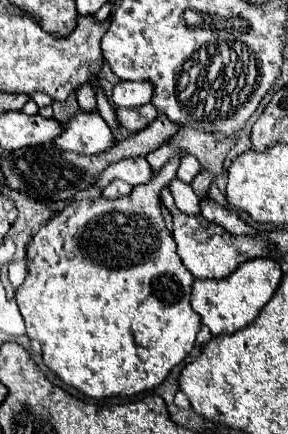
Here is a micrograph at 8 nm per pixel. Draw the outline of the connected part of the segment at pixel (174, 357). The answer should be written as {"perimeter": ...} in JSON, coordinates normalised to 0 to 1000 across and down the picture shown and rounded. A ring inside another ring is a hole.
{"perimeter":[[[590,369],[583,378],[563,382],[563,392],[542,401],[542,415],[528,415],[528,424],[507,429],[472,429],[458,438],[458,447],[403,456],[403,461],[354,461],[354,456],[292,456],[292,461],[257,461],[243,465],[201,498],[188,498],[167,516],[153,516],[139,525],[139,535],[111,548],[111,558],[90,567],[90,581],[111,599],[104,608],[104,627],[90,636],[90,645],[56,664],[56,696],[69,710],[69,724],[90,742],[90,770],[111,783],[132,783],[146,793],[146,820],[153,820],[153,839],[201,866],[215,871],[229,885],[257,889],[264,899],[278,899],[285,908],[313,912],[313,917],[375,917],[375,912],[472,912],[493,903],[514,903],[542,889],[556,889],[556,880],[569,880],[569,871],[583,866],[583,857],[625,839],[653,811],[674,802],[681,788],[681,770],[701,751],[694,728],[667,714],[660,705],[660,659],[674,636],[653,627],[653,618],[639,613],[639,604],[618,594],[611,581],[611,558],[590,544],[576,516],[569,516],[569,498],[563,498],[563,479],[556,479],[556,438],[611,406],[625,369]]]}

